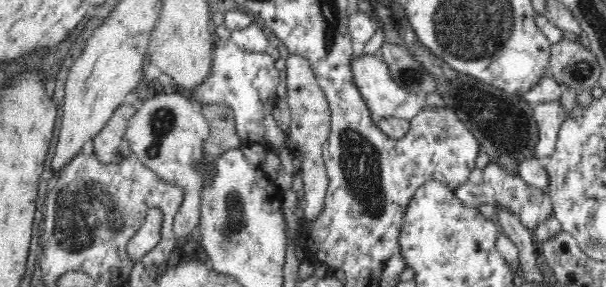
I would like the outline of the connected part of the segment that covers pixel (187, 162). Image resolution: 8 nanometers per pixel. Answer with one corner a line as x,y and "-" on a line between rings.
168,90
152,95
140,109
136,109
124,134
132,154
154,172
155,178
182,190
183,198
173,223
173,233
179,242
187,241
187,235
198,226
200,220
203,182
202,174
199,173
199,158
205,154
204,142
210,131
201,107
199,102

